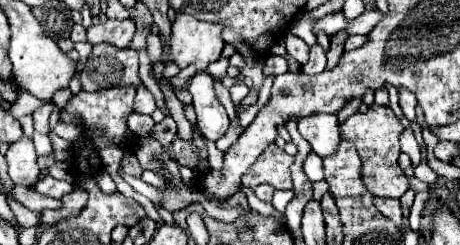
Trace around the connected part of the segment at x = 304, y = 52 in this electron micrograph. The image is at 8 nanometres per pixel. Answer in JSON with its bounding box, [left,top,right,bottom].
[286,33,310,65]

